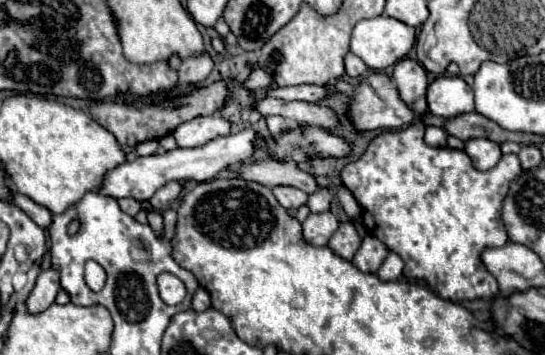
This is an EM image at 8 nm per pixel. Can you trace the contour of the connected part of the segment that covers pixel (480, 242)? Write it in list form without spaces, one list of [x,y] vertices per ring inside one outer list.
[[[421,120],[397,132],[381,132],[369,142],[359,160],[349,162],[341,170],[341,180],[359,202],[367,232],[377,236],[389,250],[403,258],[405,278],[427,280],[429,288],[445,300],[489,300],[499,292],[499,288],[479,256],[485,248],[503,246],[509,240],[501,220],[501,206],[511,180],[521,174],[521,164],[515,154],[505,154],[495,168],[479,172],[463,150],[429,146],[423,142],[423,134],[425,124]]]

